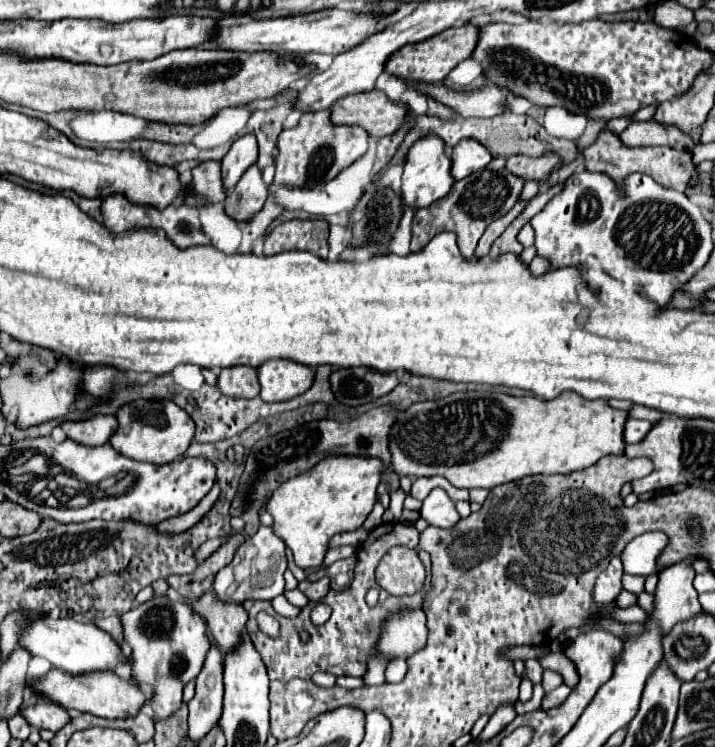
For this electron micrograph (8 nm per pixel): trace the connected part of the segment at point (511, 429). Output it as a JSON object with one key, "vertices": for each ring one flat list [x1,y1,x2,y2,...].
{"vertices":[[462,391,436,401,422,401,400,411,390,435,388,447,392,453,392,471,406,477,442,475,460,489,494,489,498,485,518,481,530,475,554,475,582,471,604,455,624,455,624,423,626,411,608,407,606,401,586,401,574,391,566,391,548,403,532,397,510,397,504,393]]}

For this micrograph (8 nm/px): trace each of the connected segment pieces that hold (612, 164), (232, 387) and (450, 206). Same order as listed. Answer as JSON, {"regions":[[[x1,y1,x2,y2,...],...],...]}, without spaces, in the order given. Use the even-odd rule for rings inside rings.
{"regions":[[[602,129,596,137,596,141,592,145,588,145,584,151,584,161,586,161,586,169,588,171,602,171,606,175,610,175,616,183,622,183,628,175,632,173,646,173,650,175,656,183,660,183,662,187,674,187,674,189,682,189,694,171,694,163,692,163,692,155,686,151,678,151,678,149,670,149,670,147,626,147,622,145,620,137,608,129]],[[232,367,218,377,218,389,228,397,252,399,260,395,258,371,252,367]],[[492,159,488,163,488,167,484,167,482,171,468,175,468,179,456,181,452,185,452,191,444,199,438,199,436,203,432,203,432,207,424,207,414,215,410,249,416,253,416,251,424,249,436,233,456,231,458,247,460,247,462,255,466,259,472,257,474,249,478,245,478,239,482,237,486,227,492,221,496,221,498,217,506,215,514,207,522,187,524,187,524,183,520,183,520,179,516,179,514,175,508,175,504,171,504,159]]]}

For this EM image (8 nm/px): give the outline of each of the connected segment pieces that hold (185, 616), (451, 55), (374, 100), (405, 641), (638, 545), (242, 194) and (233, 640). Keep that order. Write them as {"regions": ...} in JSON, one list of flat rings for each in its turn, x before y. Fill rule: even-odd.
{"regions":[[[154,595,150,601,126,611,122,617,124,641,130,645,130,665,132,665,132,681,140,687,150,687,148,705,152,707,152,719,164,721,172,717,182,705,182,689,188,681,196,679,200,673,200,663,204,663,204,655,208,653,208,629,206,621,184,601,172,601,164,595]],[[466,23,462,27,452,27,440,35,434,35,434,39,428,39,424,43,414,43,412,47,404,47,404,51,398,51,388,59,386,71,400,79,416,79,418,83,440,83,448,77,448,73,462,61,466,61,472,51,478,45,478,27,472,23]],[[374,89,338,99,332,107,332,123,358,125,370,135,386,137,402,127,406,111,408,107,404,103,394,103,384,91]],[[402,607,400,611,396,613,390,613,386,619,384,619,384,625,380,627,380,637,378,637,378,643,376,643,376,653,368,659,368,669,362,677,364,685,382,685,384,683,384,671,386,671,386,665,394,659,408,659,410,655,414,655,416,651,420,651,424,645,426,645,426,615,422,609,408,609,408,607]],[[650,531,632,539,622,553,624,573,638,577,650,577,658,573,660,571,658,557,666,549,666,545,668,537,662,531]],[[252,165,244,173,244,179,240,179,240,183,228,193,224,201,224,211,234,221,250,221,262,209,266,197,268,193,262,173,256,165]],[[206,593,194,609,206,617,208,629,214,635,216,643,226,651,232,653,242,641,242,633,246,631,248,613,242,605,236,603,216,603,212,593]]]}

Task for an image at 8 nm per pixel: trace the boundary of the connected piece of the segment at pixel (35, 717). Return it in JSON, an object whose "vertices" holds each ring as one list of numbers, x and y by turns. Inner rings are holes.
{"vertices":[[38,701,34,705,26,705,20,709,20,715,26,719,26,723,34,729,50,729,60,731,64,723,68,723,68,711,62,707,56,707,50,701]]}

